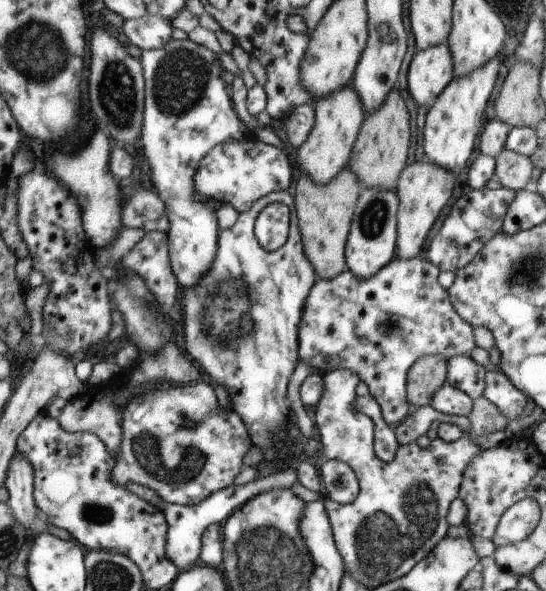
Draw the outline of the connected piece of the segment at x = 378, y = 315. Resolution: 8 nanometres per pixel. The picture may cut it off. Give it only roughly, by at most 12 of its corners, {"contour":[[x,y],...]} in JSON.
{"contour":[[427,260],[317,280],[311,374],[353,370],[389,426],[423,356],[477,350]]}

